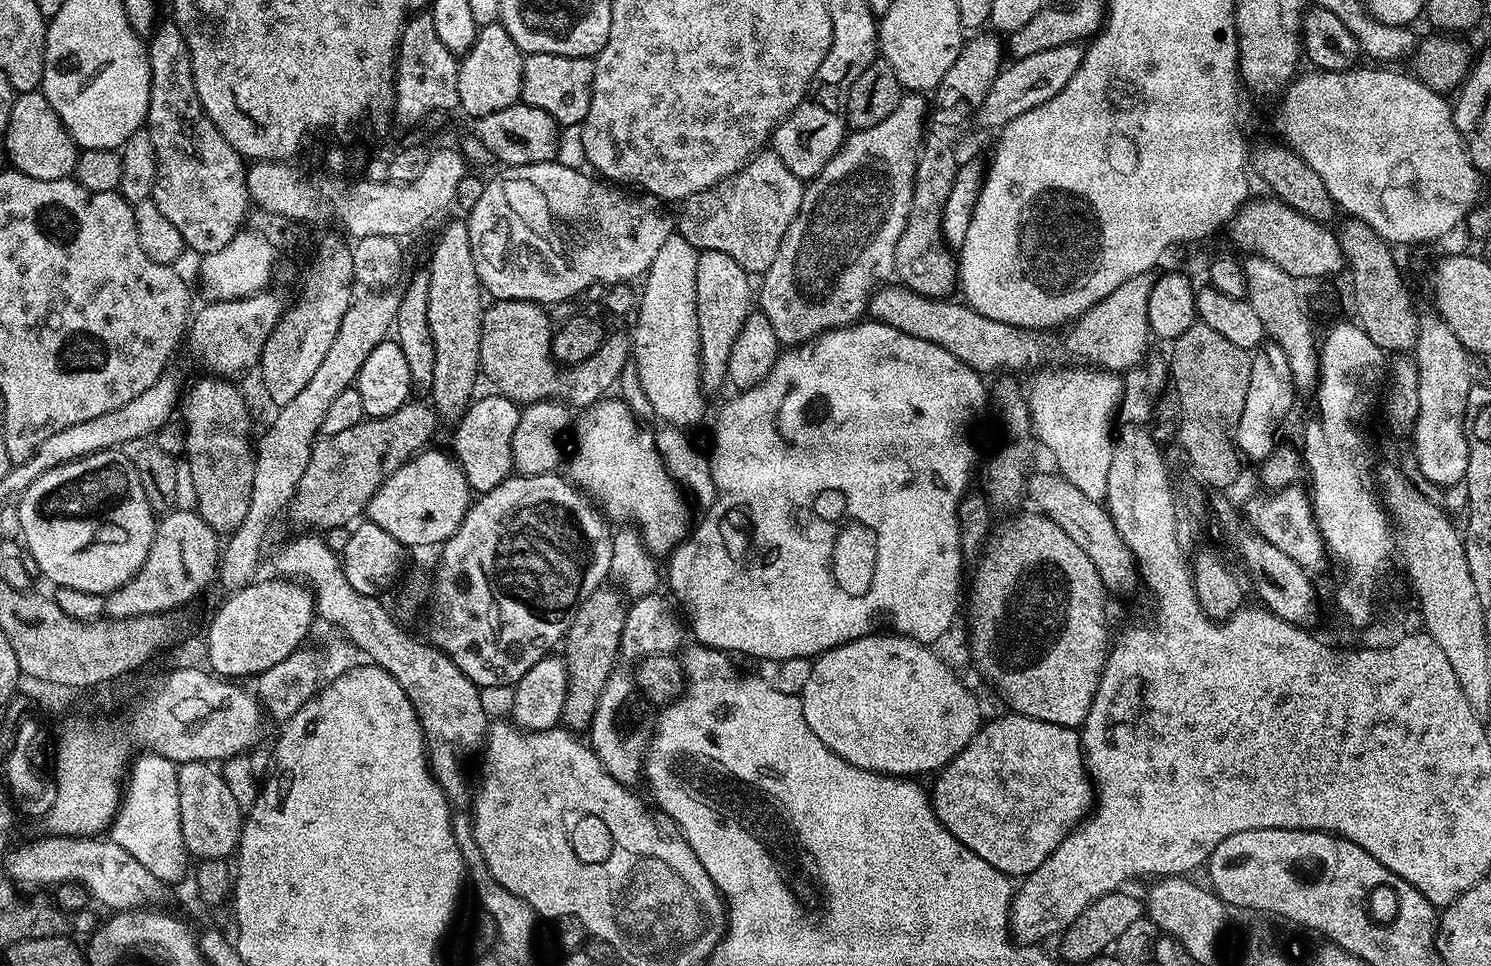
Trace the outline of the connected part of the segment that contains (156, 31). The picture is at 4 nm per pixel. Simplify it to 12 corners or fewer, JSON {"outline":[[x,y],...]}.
{"outline":[[175,21],[147,45],[150,198],[200,256],[241,231],[240,153]]}

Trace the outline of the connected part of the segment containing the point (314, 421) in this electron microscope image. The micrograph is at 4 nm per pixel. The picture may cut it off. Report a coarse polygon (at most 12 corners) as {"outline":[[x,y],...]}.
{"outline":[[400,292],[353,299],[306,390],[255,441],[246,518],[223,541],[221,597],[257,579],[326,410],[393,331]]}

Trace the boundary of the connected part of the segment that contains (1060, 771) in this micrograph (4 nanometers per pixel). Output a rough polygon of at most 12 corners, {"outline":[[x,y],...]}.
{"outline":[[981,723],[930,803],[1004,876],[1089,815],[1077,729]]}

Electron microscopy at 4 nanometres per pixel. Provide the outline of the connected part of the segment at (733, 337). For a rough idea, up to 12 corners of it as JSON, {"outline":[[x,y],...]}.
{"outline":[[720,250],[697,258],[700,376],[725,387],[754,308],[750,274]]}

